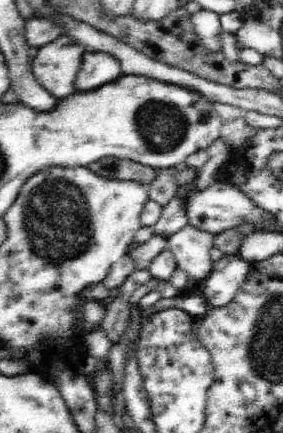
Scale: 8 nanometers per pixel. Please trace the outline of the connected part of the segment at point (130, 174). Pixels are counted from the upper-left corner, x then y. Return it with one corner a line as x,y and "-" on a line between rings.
115,157
101,158
86,166
101,178
109,180
133,179
141,183
148,184
159,171
159,168
149,168
131,160
119,159

